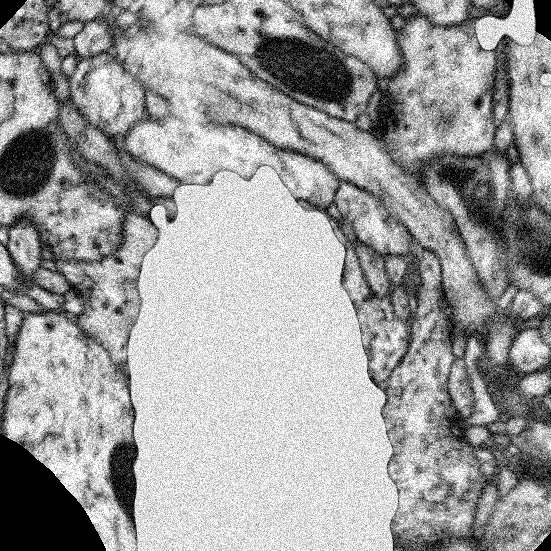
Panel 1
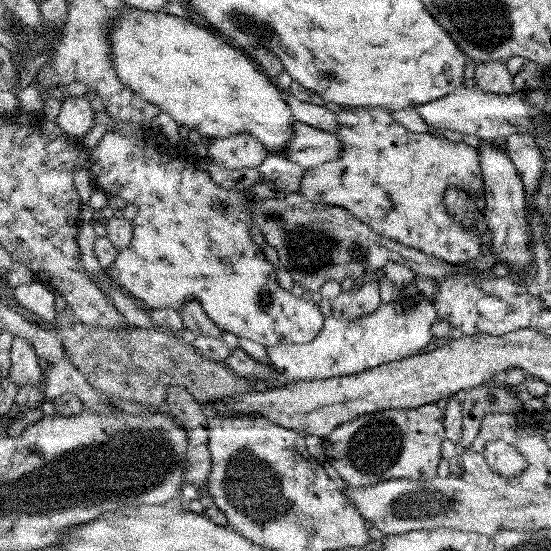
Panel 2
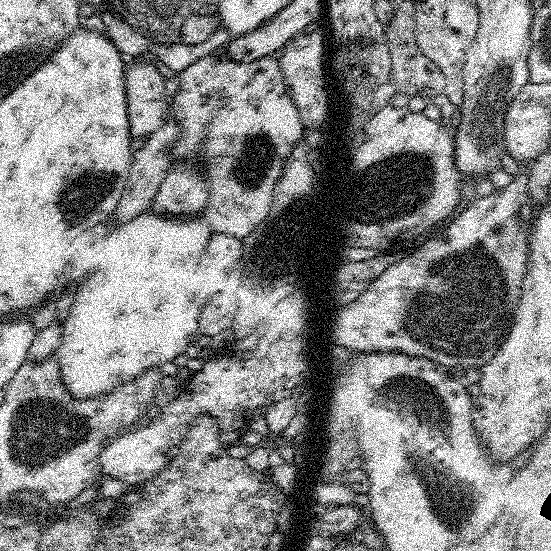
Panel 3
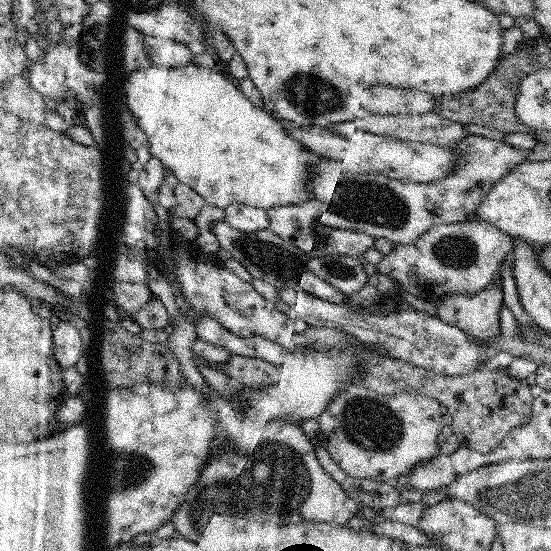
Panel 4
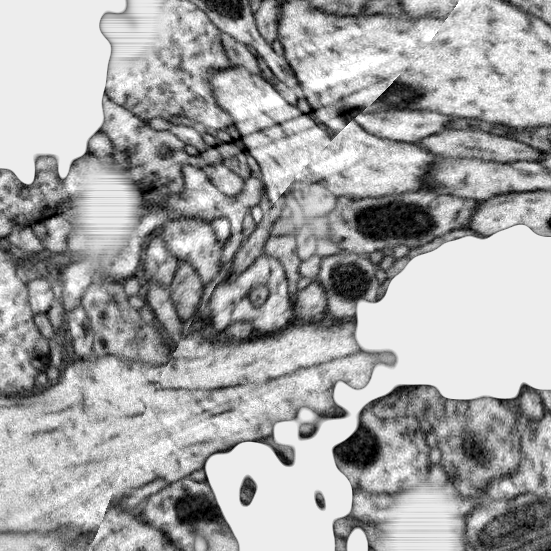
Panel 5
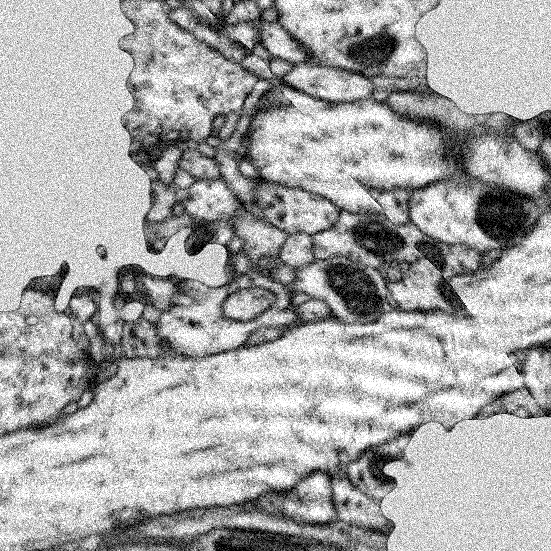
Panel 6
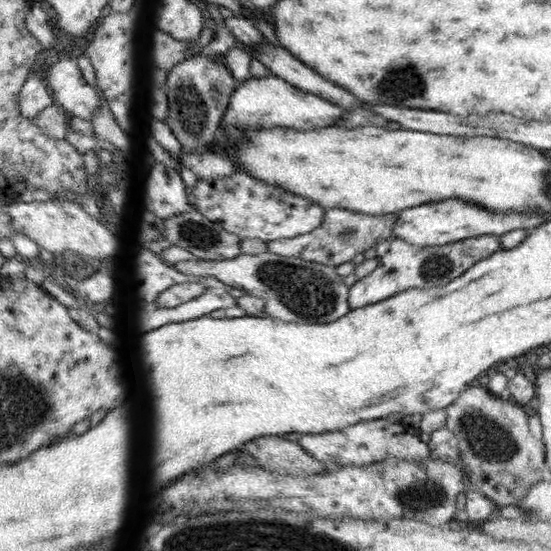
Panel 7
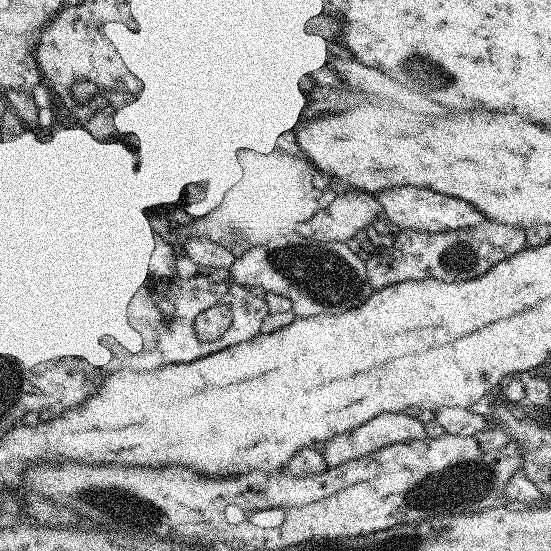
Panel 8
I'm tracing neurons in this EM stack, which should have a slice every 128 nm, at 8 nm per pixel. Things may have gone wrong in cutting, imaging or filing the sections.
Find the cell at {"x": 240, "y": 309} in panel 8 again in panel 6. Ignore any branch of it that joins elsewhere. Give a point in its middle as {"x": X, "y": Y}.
{"x": 197, "y": 328}

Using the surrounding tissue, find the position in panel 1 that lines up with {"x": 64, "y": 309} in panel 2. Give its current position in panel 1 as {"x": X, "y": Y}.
{"x": 452, "y": 376}

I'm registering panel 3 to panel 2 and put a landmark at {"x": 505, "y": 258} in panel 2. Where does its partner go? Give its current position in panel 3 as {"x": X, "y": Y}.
{"x": 295, "y": 25}

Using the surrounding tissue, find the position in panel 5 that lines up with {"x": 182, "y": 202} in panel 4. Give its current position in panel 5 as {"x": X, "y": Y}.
{"x": 260, "y": 190}

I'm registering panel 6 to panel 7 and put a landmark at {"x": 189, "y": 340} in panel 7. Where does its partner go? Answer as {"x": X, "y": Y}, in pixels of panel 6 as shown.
{"x": 243, "y": 367}

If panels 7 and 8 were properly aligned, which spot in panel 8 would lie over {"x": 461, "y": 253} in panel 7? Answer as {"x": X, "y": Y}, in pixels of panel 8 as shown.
{"x": 481, "y": 251}

